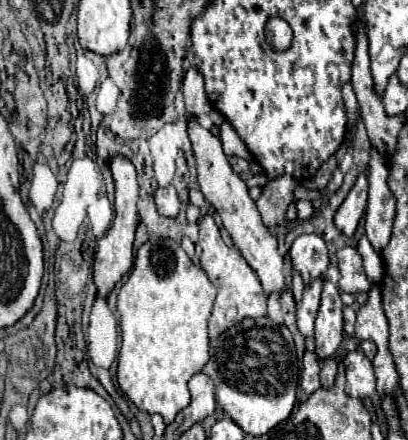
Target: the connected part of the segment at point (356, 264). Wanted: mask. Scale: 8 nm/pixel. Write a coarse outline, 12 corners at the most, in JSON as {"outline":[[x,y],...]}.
{"outline":[[356,248],[338,252],[340,288],[348,294],[368,292],[372,284]]}

